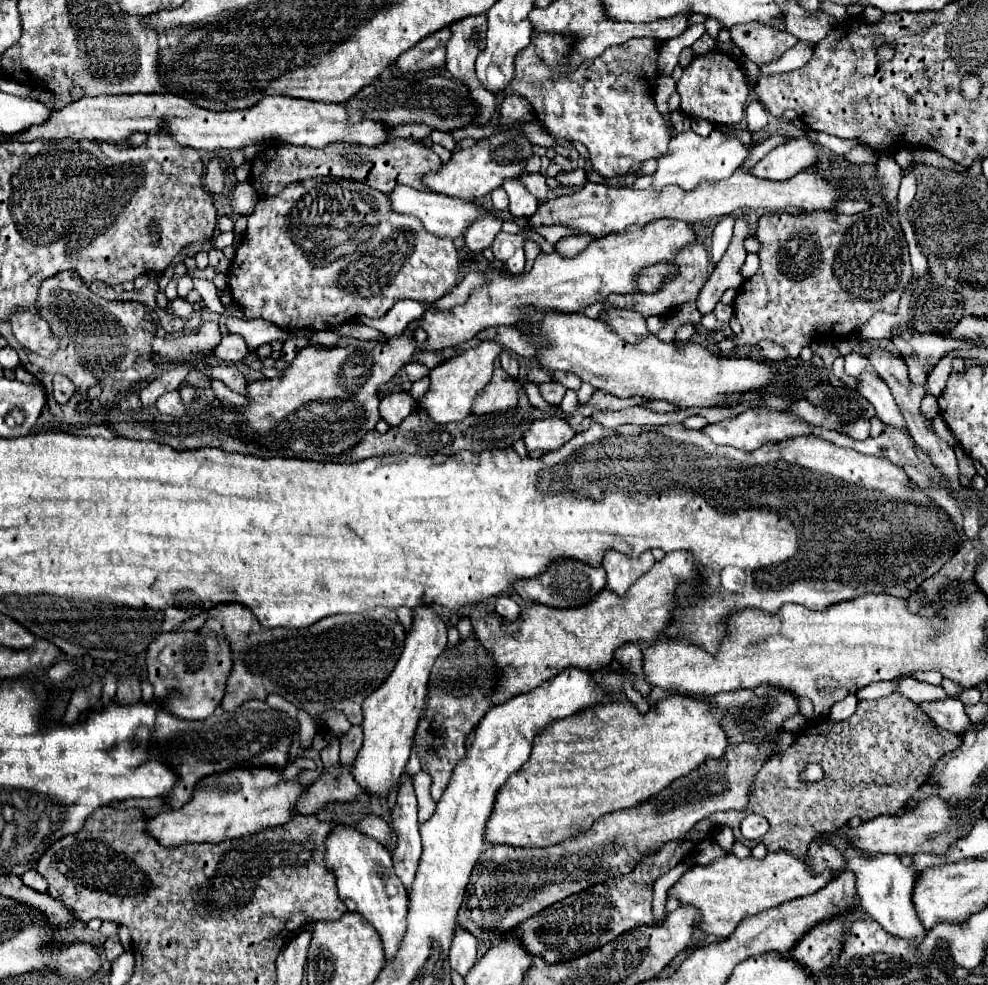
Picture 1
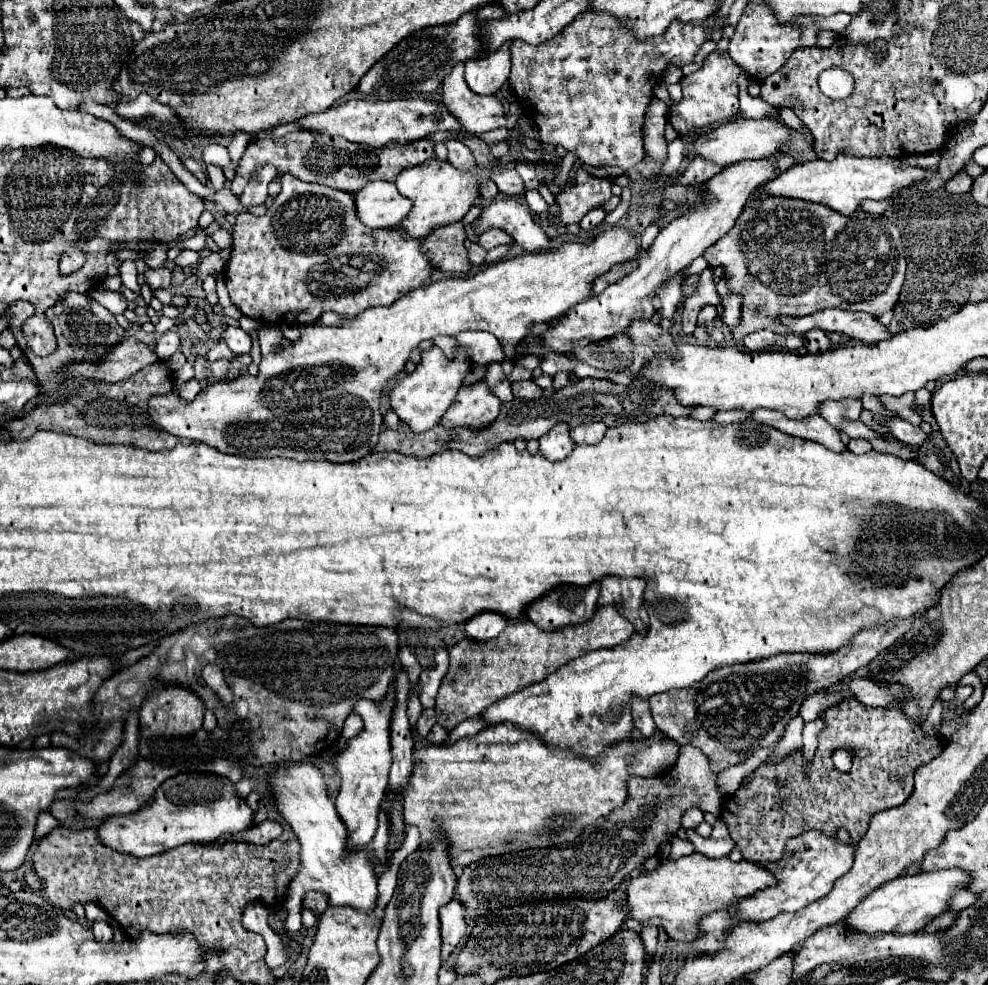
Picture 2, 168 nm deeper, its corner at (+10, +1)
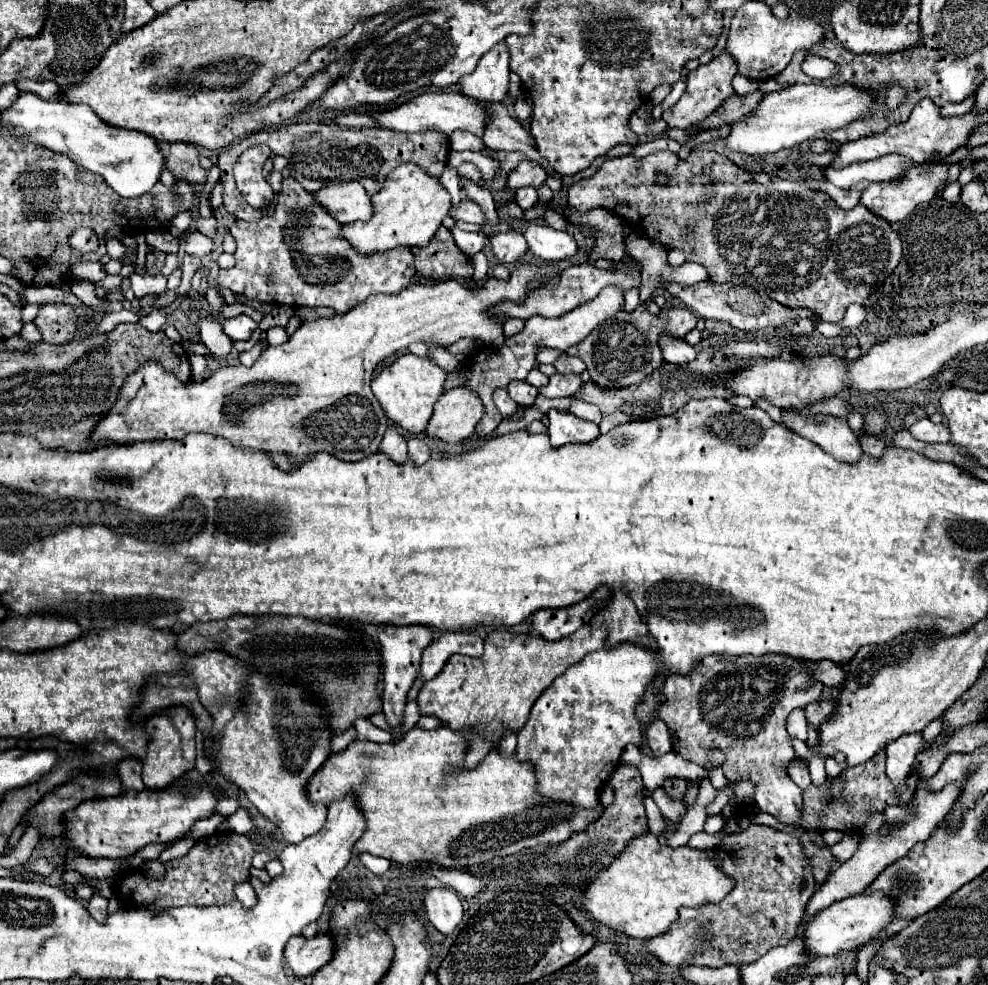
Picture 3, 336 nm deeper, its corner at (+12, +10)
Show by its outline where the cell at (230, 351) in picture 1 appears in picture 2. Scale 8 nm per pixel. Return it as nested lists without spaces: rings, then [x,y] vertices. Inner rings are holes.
[[[228,327],[226,333],[224,333],[224,339],[228,343],[228,347],[236,353],[236,355],[244,355],[244,353],[250,353],[252,349],[252,339],[250,335],[240,329],[240,327]]]

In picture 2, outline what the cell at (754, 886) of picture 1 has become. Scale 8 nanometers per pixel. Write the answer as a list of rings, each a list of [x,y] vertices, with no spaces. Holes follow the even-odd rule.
[[[702,853],[686,855],[678,861],[662,859],[658,869],[640,871],[626,885],[626,907],[630,919],[642,925],[662,927],[674,941],[694,941],[698,937],[698,921],[726,905],[734,905],[738,899],[754,895],[758,889],[766,889],[776,883],[776,877],[750,861],[730,861],[728,857],[710,859]]]

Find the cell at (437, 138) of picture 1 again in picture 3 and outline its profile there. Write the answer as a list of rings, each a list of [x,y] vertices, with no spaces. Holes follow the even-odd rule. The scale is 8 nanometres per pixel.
[[[462,178],[462,188],[464,188],[468,200],[474,200],[476,204],[480,204],[480,208],[484,208],[484,212],[488,212],[488,224],[496,224],[498,222],[496,220],[496,216],[498,216],[496,214],[496,202],[494,202],[490,190],[472,182],[470,178]]]

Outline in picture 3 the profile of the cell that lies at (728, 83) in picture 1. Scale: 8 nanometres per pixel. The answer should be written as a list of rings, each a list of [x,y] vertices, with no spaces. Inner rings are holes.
[[[722,50],[710,64],[698,66],[696,70],[692,70],[686,78],[688,86],[686,92],[682,94],[682,98],[668,110],[664,110],[664,120],[670,128],[688,128],[692,124],[700,124],[704,122],[712,112],[716,112],[718,106],[722,106],[730,96],[734,96],[734,88],[732,88],[732,78],[738,74],[738,66],[736,60]]]

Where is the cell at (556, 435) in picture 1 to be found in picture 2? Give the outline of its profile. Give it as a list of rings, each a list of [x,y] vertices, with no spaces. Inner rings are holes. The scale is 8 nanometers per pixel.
[[[558,423],[540,439],[540,453],[550,461],[564,459],[574,449],[574,439],[570,437],[570,425]]]

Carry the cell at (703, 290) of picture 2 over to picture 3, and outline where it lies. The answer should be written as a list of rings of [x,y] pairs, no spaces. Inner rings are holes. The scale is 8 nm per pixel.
[[[640,304],[634,312],[618,312],[612,320],[600,324],[592,334],[586,336],[576,346],[570,346],[566,352],[578,356],[586,362],[590,378],[604,388],[620,388],[640,382],[648,372],[662,364],[662,352],[656,344],[660,332],[672,332],[672,336],[686,336],[696,326],[696,314],[690,308],[670,308],[668,314],[650,314],[648,304]]]

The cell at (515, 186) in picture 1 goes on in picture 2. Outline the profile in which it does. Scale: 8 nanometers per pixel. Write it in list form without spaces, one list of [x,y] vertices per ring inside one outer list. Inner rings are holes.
[[[514,197],[492,201],[482,209],[474,231],[476,235],[482,235],[488,229],[506,231],[528,253],[550,249],[550,237],[538,227],[538,223],[534,223],[528,207]]]

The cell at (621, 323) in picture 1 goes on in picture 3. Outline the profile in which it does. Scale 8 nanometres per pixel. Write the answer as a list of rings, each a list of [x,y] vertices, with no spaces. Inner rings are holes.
[[[660,334],[658,346],[662,350],[664,360],[672,364],[688,364],[698,354],[698,350],[692,344],[688,344],[684,338],[674,338],[670,334]]]

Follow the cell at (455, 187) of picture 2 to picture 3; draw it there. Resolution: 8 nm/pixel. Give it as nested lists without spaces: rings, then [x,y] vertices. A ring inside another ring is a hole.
[[[412,162],[394,168],[394,172],[386,178],[384,188],[372,196],[372,202],[376,204],[376,214],[370,220],[344,226],[344,238],[364,254],[384,252],[396,246],[428,244],[452,208],[450,192],[444,188],[440,178]]]

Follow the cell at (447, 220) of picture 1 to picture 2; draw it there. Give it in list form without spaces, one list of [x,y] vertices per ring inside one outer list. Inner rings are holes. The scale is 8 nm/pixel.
[[[374,181],[350,195],[354,197],[358,219],[370,229],[398,225],[412,209],[412,201],[402,197],[394,183],[386,181]]]

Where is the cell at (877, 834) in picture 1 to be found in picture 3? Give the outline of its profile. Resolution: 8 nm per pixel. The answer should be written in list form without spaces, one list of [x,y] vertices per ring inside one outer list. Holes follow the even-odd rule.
[[[750,824],[746,830],[728,836],[720,846],[710,850],[708,856],[716,856],[716,860],[720,860],[720,868],[736,876],[736,888],[724,900],[720,900],[720,904],[704,904],[704,908],[680,908],[680,920],[664,936],[652,938],[646,946],[646,950],[656,954],[662,964],[710,968],[720,968],[724,964],[750,964],[764,956],[770,948],[788,944],[788,940],[800,934],[798,928],[802,926],[804,908],[816,890],[816,880],[812,860],[806,856],[806,850],[798,838],[782,834],[764,824]]]

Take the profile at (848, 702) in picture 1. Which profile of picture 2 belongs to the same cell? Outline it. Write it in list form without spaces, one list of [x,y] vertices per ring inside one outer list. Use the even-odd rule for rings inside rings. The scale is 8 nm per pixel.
[[[820,719],[806,723],[804,727],[804,759],[812,759],[814,751],[816,751],[816,743],[818,743],[818,733],[822,731],[824,723]]]

